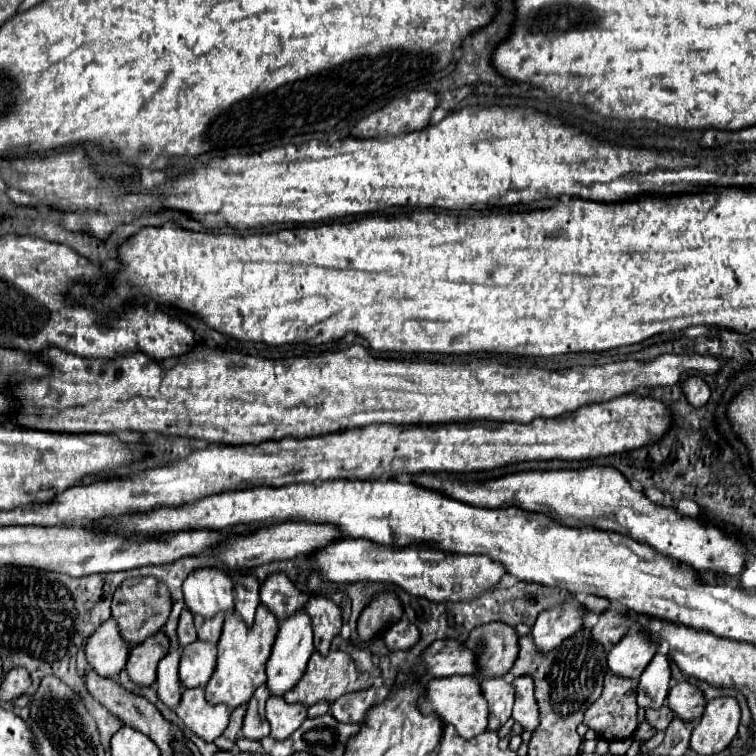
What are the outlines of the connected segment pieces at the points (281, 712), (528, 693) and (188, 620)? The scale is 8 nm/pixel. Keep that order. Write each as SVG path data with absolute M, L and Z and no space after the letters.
M271 695L267 699L267 721L271 723L273 739L287 739L307 717L307 709L301 703L285 703L283 697Z
M523 675L515 677L513 685L517 689L515 705L513 705L513 719L523 725L527 731L535 731L539 725L539 707L533 693L533 679Z
M185 609L181 613L179 627L177 627L177 635L179 635L181 647L185 647L185 645L193 643L193 639L197 639L197 631L195 631L195 625L193 625L193 613L189 609Z

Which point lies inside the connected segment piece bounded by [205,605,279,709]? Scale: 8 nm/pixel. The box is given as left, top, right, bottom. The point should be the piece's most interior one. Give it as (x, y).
(243, 651)

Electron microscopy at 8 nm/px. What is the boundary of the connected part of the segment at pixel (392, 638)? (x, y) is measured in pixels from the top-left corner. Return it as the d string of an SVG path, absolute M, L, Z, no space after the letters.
M403 617L383 631L383 641L389 651L409 649L419 641L419 631L413 623L407 621L407 617Z

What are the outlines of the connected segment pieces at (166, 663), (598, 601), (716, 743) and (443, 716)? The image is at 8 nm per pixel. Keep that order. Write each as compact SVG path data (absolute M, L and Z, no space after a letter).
M169 651L161 661L157 669L157 693L159 699L167 707L177 707L183 695L183 687L179 683L179 651Z
M587 595L583 600L584 605L592 612L602 613L610 606L610 601L603 597L597 597L595 595Z
M717 697L707 703L703 717L691 735L691 749L699 755L721 753L737 735L741 721L735 697Z
M453 675L453 677L441 677L441 679L431 679L425 685L425 699L421 699L421 711L423 713L435 713L443 723L455 725L457 733L463 739L473 739L479 733L487 729L487 701L481 691L479 679L473 679L469 675Z

